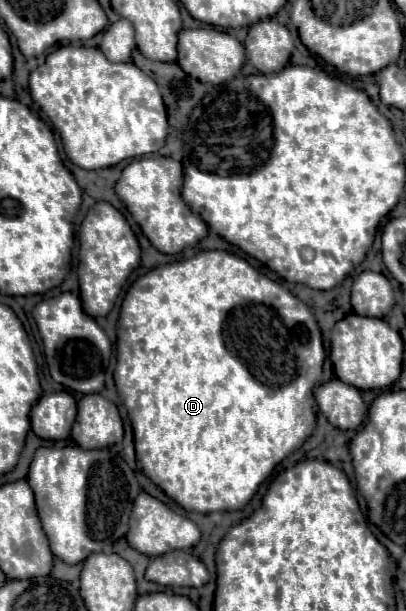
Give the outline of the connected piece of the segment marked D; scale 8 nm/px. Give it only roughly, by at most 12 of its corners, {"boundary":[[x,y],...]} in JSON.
{"boundary":[[236,254],[152,268],[114,382],[144,474],[244,508],[314,430],[300,298]]}

